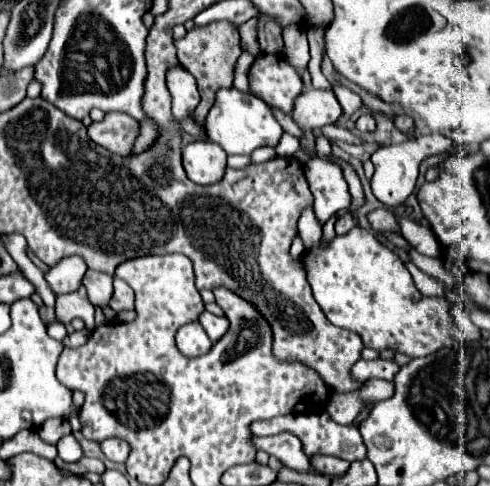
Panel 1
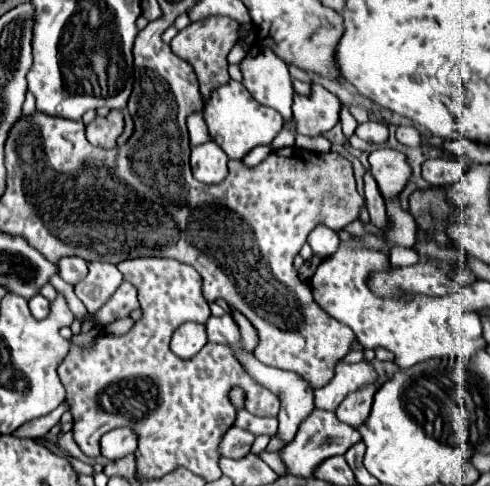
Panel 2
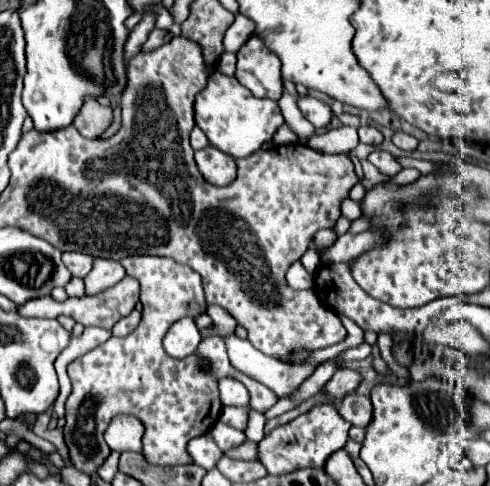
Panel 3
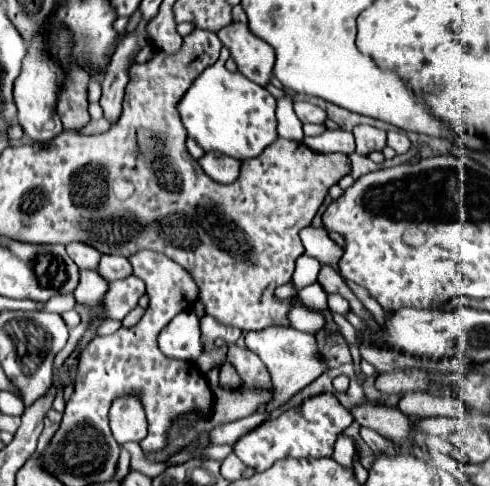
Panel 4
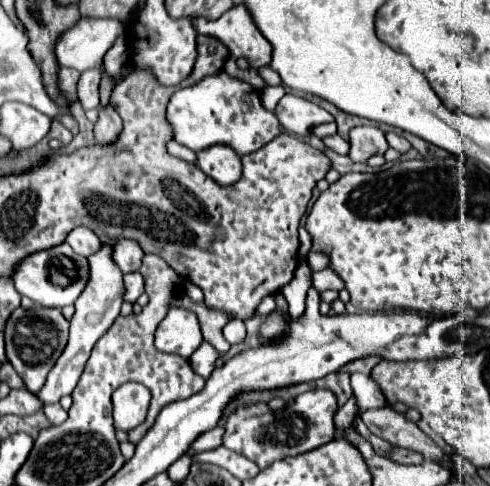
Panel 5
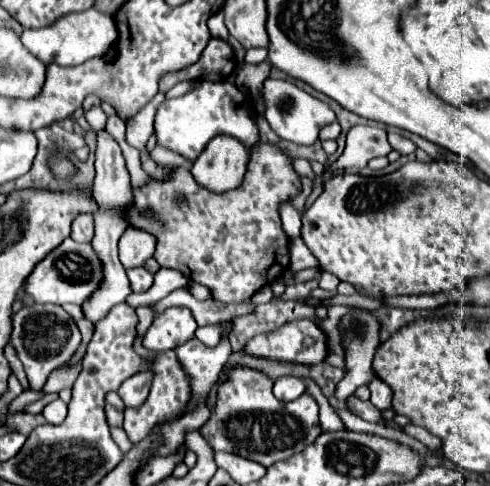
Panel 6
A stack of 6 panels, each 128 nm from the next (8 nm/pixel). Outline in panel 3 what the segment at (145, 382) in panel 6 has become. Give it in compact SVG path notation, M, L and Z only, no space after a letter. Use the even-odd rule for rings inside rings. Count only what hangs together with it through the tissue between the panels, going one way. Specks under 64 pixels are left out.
M116 416L110 426L104 432L104 440L114 452L126 452L142 450L142 434L144 426L138 418L134 416ZM204 434L200 438L194 438L190 444L188 444L188 452L190 456L194 458L194 464L210 470L212 466L216 466L218 458L222 456L220 448L214 444L212 436L210 434Z

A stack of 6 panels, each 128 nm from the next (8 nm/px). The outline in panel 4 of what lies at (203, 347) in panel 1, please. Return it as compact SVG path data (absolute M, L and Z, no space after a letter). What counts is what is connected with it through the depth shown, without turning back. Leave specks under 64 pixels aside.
M192 310L180 312L158 336L162 354L178 360L194 362L202 354L200 320Z

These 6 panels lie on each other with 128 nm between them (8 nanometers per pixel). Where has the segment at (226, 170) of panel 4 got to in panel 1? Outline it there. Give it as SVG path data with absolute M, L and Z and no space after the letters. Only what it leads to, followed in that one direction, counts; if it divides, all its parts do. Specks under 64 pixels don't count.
M192 142L182 148L182 166L196 184L216 184L226 170L226 152L214 142Z

